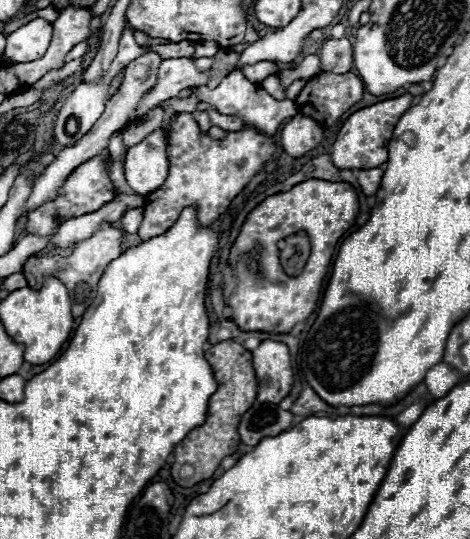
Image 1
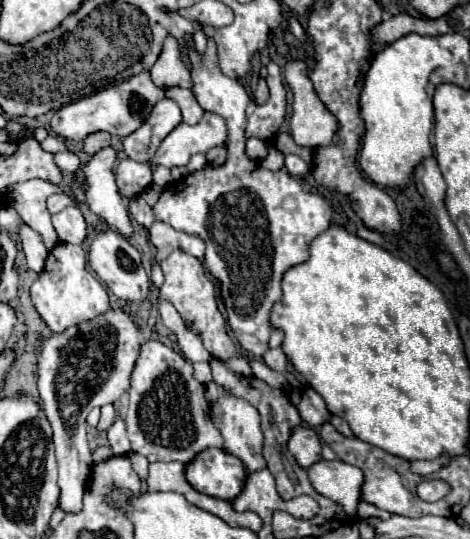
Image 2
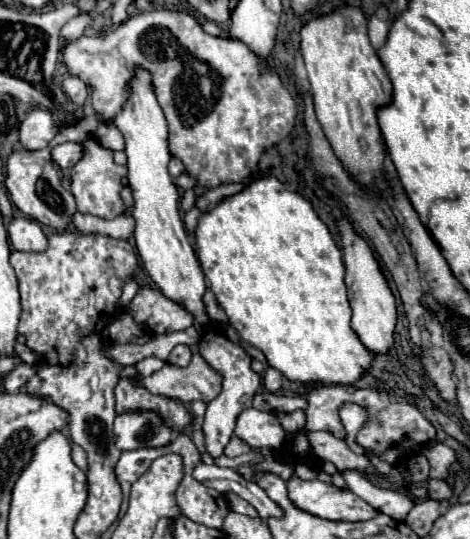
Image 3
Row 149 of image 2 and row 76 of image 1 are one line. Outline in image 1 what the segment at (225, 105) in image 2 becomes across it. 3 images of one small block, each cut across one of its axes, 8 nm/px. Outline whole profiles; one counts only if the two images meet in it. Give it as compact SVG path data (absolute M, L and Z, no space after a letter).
M234 70L230 72L214 90L210 90L208 86L200 86L196 90L200 102L208 102L208 104L214 104L216 110L220 114L236 114L236 116L242 116L244 120L244 126L248 128L256 128L268 136L274 136L278 126L282 124L282 120L286 118L292 118L298 114L296 110L296 104L292 100L284 100L284 102L278 102L274 100L266 90L262 90L258 84L250 84L244 74L240 70Z

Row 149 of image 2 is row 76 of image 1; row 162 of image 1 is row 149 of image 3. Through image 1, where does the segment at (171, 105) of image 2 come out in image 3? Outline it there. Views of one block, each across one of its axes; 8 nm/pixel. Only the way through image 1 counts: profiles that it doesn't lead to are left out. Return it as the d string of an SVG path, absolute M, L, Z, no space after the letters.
M64 142L54 146L50 154L60 168L72 168L82 158L82 146L76 142Z

